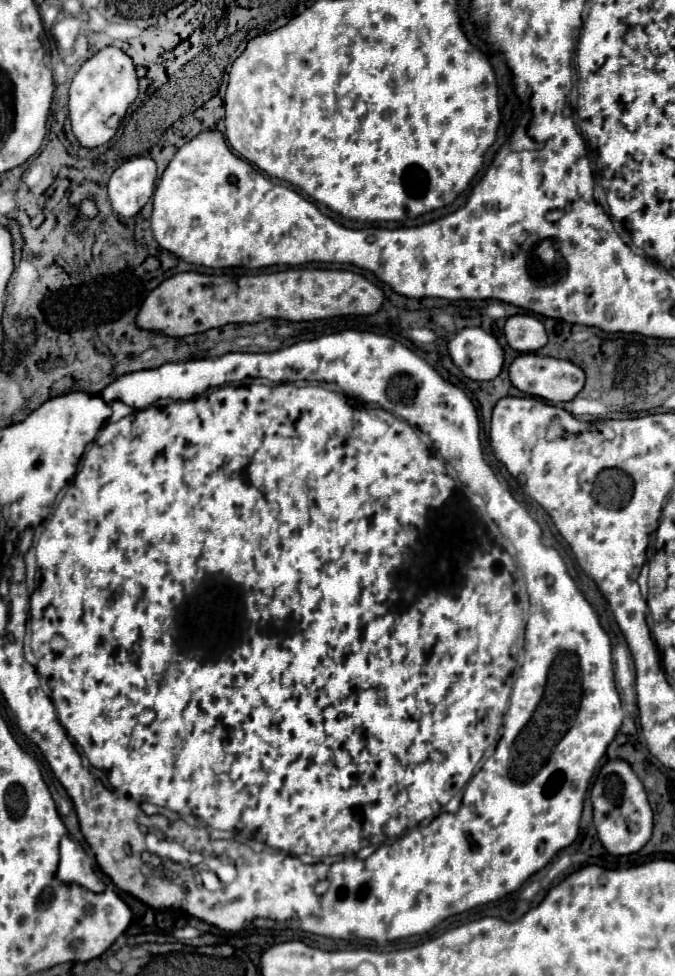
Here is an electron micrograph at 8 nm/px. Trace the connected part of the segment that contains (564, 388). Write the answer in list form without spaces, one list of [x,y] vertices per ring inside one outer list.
[[[518,355],[510,365],[510,381],[514,387],[518,387],[528,395],[542,397],[550,403],[564,403],[564,401],[572,401],[582,391],[586,375],[578,365],[570,361],[542,357],[542,355]]]

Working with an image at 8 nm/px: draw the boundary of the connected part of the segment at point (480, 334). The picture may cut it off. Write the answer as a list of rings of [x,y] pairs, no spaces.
[[[466,327],[448,343],[448,353],[460,371],[474,381],[490,381],[500,375],[504,351],[494,335],[480,327]]]

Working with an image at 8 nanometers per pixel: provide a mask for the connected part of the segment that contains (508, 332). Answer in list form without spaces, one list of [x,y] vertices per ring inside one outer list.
[[[512,315],[506,319],[504,335],[508,345],[518,353],[532,353],[546,345],[546,329],[532,315]]]

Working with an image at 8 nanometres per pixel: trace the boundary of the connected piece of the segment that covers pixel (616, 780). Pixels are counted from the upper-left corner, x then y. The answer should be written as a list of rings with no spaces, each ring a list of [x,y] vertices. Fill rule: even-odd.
[[[624,759],[608,761],[596,775],[590,799],[594,805],[594,823],[600,823],[600,827],[596,827],[598,837],[608,853],[628,855],[640,851],[646,845],[646,841],[652,835],[652,809],[648,805],[642,783],[634,775],[628,761]]]

